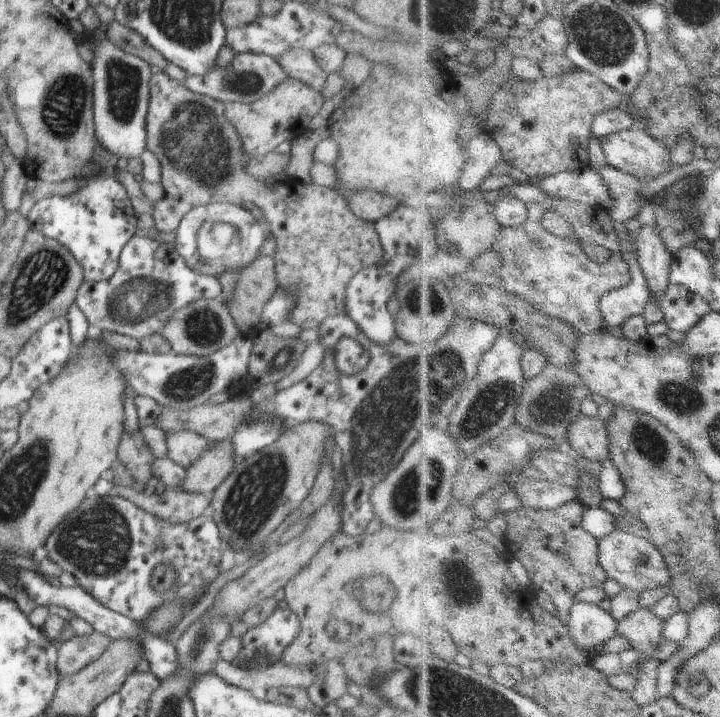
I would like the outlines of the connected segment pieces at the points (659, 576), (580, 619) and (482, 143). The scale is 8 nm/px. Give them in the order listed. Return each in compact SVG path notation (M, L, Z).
M618 529L602 539L601 563L606 572L609 572L609 578L616 579L626 589L646 592L674 582L672 569L665 560L665 553L653 540L646 540L628 531Z
M578 601L572 611L569 628L578 646L593 652L594 648L618 635L620 624L614 614L604 610L598 603Z
M489 133L478 134L470 144L470 164L465 171L468 182L461 185L461 189L465 191L478 189L505 158L502 146Z

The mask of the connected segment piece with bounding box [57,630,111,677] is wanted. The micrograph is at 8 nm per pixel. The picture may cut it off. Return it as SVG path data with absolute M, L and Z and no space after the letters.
M94 631L90 636L78 636L57 644L57 668L61 677L76 674L97 660L111 641L106 634Z

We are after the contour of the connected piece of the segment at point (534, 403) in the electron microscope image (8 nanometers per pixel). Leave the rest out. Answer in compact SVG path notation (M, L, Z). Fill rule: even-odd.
M549 363L548 368L540 376L529 380L525 390L518 408L517 422L538 434L559 437L564 441L568 441L570 426L582 415L582 404L593 394L593 390L578 371L552 363Z

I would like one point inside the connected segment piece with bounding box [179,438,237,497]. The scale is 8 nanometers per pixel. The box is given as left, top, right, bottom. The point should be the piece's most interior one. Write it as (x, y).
(205, 475)

